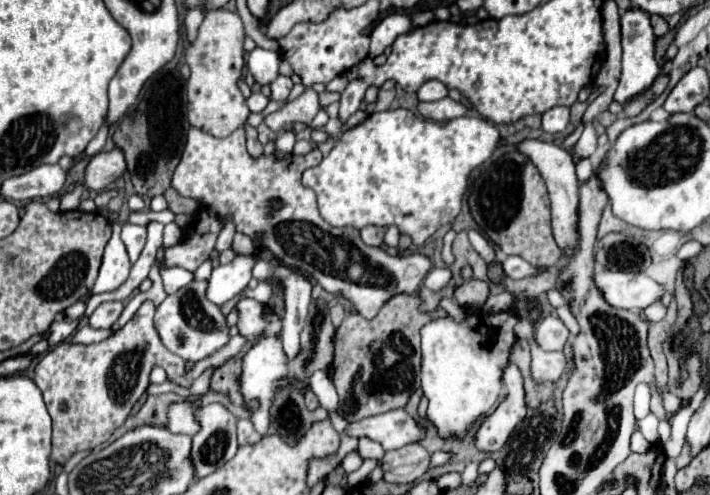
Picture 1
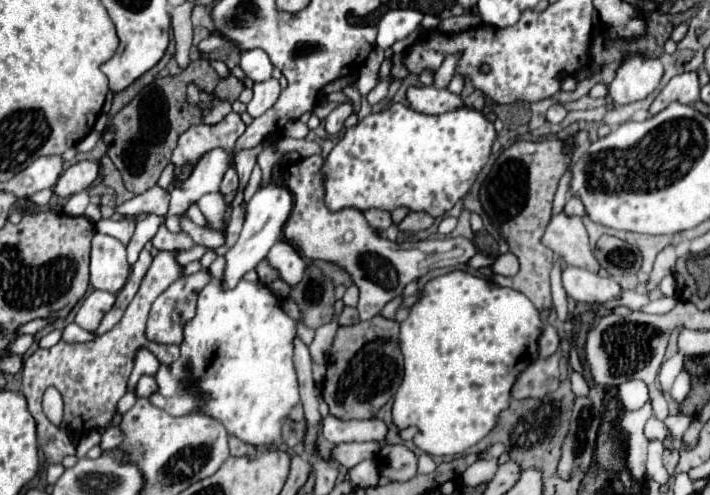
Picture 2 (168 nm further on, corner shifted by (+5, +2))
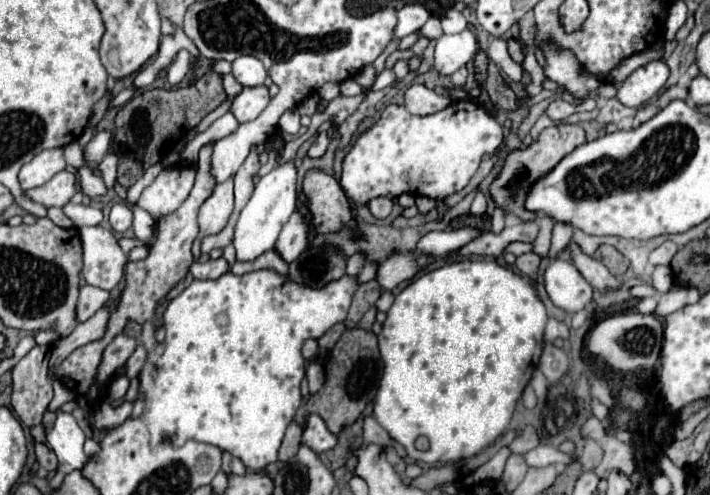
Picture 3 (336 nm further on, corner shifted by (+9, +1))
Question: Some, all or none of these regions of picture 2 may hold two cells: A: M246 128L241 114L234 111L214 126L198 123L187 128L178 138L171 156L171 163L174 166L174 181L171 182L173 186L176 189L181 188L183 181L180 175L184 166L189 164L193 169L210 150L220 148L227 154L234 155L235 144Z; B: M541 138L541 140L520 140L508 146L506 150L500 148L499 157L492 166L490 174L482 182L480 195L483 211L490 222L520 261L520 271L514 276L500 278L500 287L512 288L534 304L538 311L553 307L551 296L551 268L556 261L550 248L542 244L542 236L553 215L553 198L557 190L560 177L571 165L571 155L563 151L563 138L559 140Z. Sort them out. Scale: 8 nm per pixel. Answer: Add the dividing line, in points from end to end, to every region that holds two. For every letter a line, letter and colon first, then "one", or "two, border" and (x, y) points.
A: one
B: one

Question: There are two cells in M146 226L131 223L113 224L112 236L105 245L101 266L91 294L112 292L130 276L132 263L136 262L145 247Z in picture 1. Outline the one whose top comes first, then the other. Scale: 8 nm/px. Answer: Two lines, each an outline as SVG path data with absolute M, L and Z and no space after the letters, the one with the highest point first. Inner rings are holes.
M120 223L113 224L112 236L105 245L101 266L91 294L112 292L125 283L130 276L132 262L120 238Z
M125 223L120 225L120 238L128 252L130 262L138 260L143 247L145 247L147 229L146 226Z

